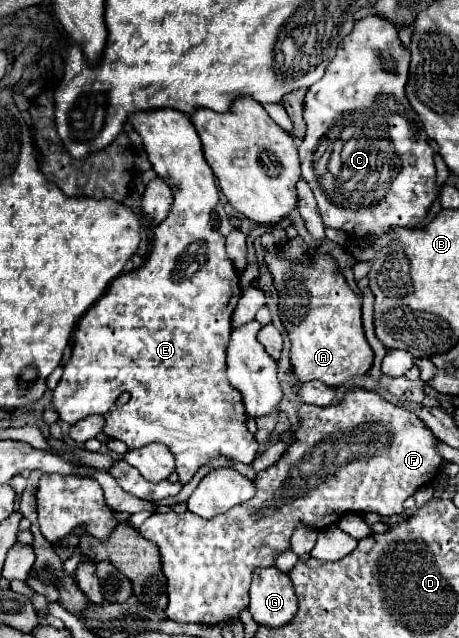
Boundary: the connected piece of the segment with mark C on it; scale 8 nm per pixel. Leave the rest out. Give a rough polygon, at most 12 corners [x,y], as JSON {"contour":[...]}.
{"contour":[[359,20],[307,90],[301,176],[351,238],[417,226],[409,52]]}

